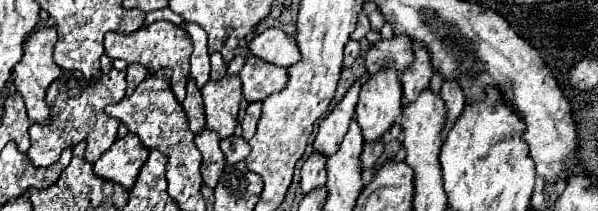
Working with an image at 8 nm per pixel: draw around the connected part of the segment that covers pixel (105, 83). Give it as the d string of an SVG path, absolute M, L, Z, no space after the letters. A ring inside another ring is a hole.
M112 69L108 75L102 75L96 83L78 85L78 79L62 75L48 87L46 91L46 105L50 107L50 123L48 125L32 125L30 127L30 151L28 157L36 167L50 167L60 159L60 153L66 147L74 147L80 141L86 141L86 161L94 163L96 159L110 149L116 141L116 131L120 121L112 121L106 117L104 107L108 103L118 103L124 99L126 93L126 73Z

